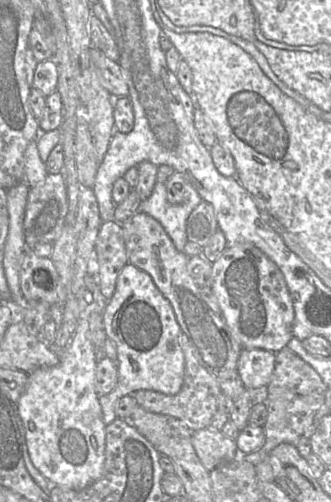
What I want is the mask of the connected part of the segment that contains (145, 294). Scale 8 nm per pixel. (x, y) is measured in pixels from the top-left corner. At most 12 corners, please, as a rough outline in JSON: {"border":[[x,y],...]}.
{"border":[[127,263],[103,311],[117,350],[105,425],[138,390],[176,394],[181,327],[145,271]]}

